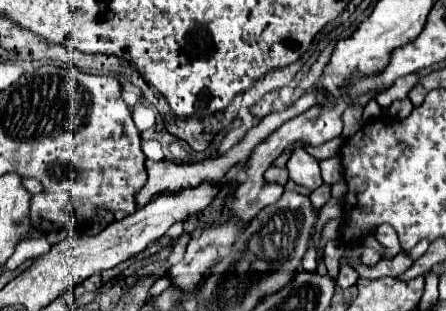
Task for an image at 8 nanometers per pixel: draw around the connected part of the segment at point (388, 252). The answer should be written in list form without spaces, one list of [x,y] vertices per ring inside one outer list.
[[[382,224],[382,226],[378,226],[374,236],[376,236],[378,244],[384,248],[384,258],[392,260],[396,254],[400,254],[400,250],[398,250],[398,236],[396,236],[394,228],[390,228],[388,224]]]

